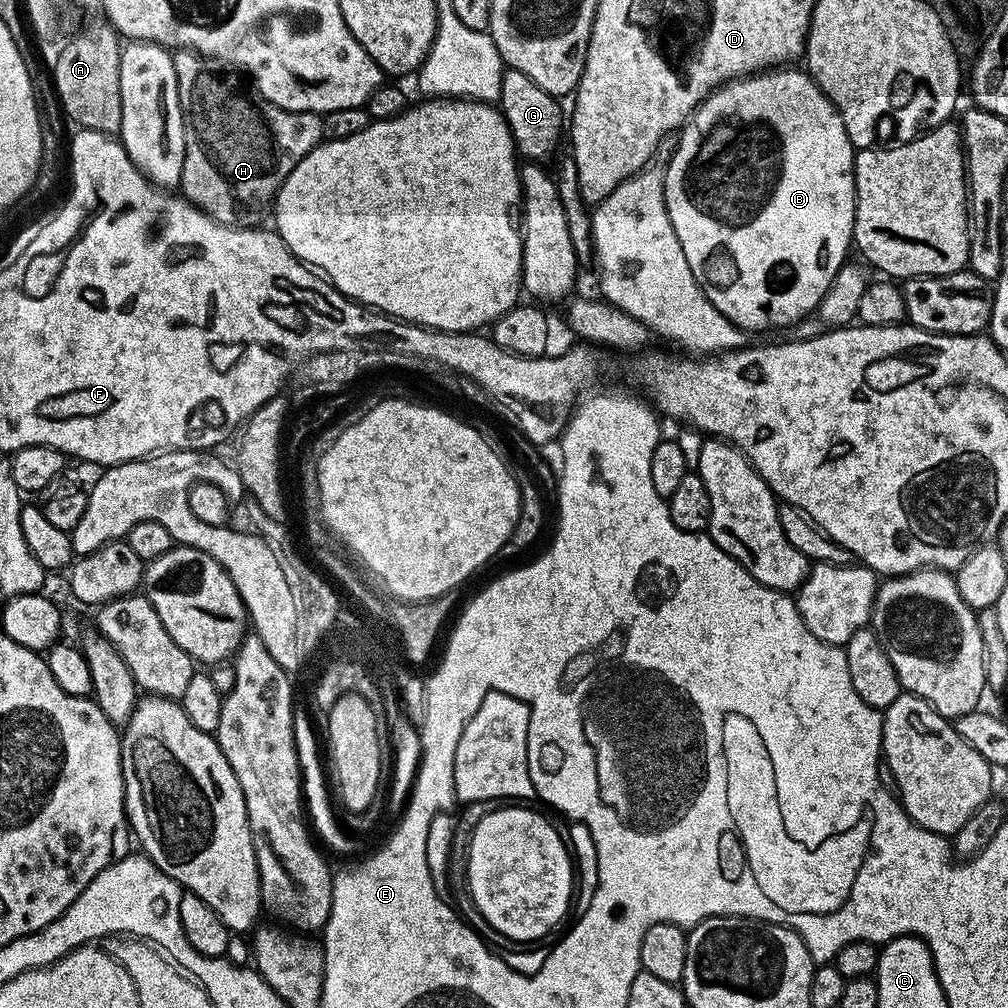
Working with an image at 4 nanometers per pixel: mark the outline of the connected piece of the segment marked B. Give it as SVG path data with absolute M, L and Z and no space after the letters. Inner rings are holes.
M760 70L743 78L733 78L717 87L704 97L702 103L692 113L690 119L679 129L680 141L668 160L668 169L662 172L662 199L664 210L678 234L678 242L690 262L690 270L704 291L704 296L732 324L748 334L768 332L771 328L784 328L795 325L797 321L817 311L820 300L827 294L832 279L849 259L848 248L853 247L852 227L856 217L856 178L854 175L853 137L844 124L840 113L828 101L824 91L812 81L807 71L776 72L780 70ZM755 140L764 140L768 144L780 147L780 160L760 160L764 148L755 144ZM695 180L709 180L712 184L721 184L721 188L696 188Z

